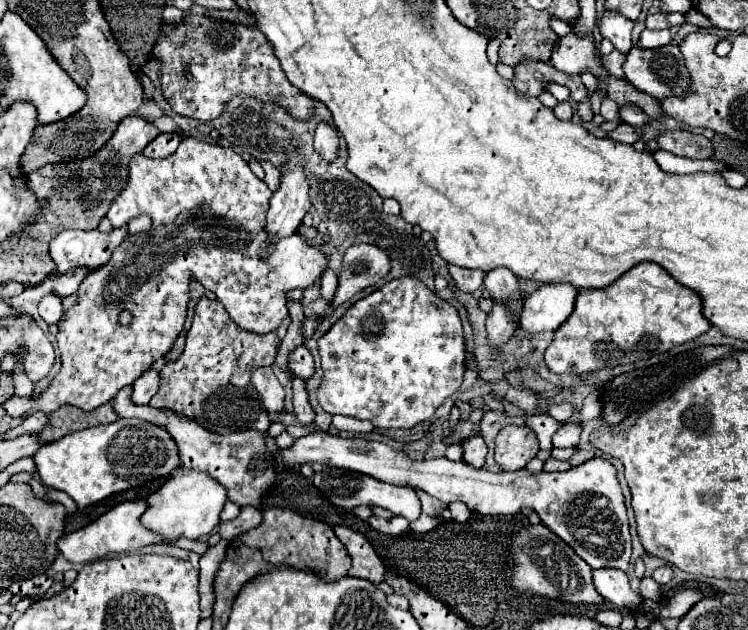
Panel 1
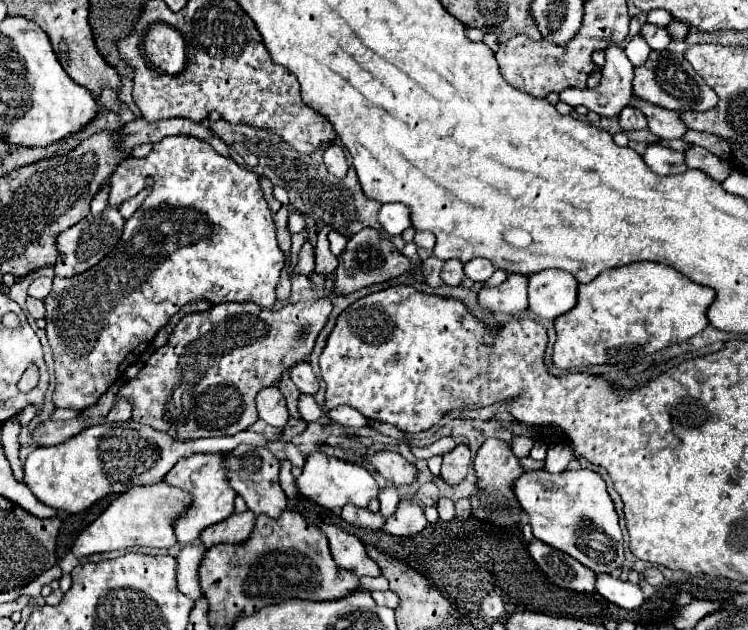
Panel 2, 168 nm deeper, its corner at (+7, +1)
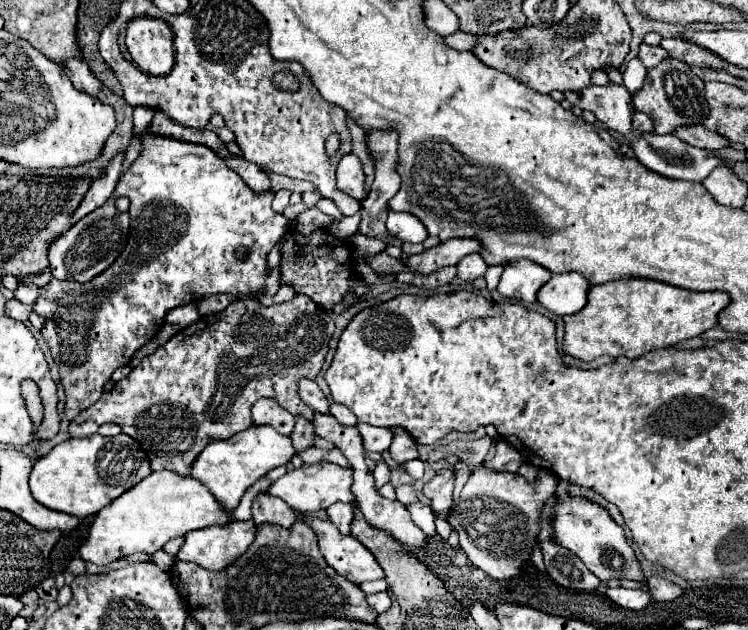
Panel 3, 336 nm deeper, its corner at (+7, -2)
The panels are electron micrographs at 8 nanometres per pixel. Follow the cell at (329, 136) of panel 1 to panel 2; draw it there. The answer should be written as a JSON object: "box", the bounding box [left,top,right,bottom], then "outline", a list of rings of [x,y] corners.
{"box":[323,145,347,177],"outline":[[[327,145],[325,151],[323,151],[323,161],[325,161],[325,167],[329,173],[333,173],[335,177],[345,177],[347,173],[347,159],[345,159],[345,153],[339,145]]]}

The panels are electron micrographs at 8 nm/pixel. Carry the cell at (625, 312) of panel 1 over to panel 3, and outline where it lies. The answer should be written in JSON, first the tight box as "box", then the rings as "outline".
{"box":[563,278,729,362],"outline":[[[623,278],[605,282],[589,290],[587,306],[581,312],[565,316],[563,346],[567,354],[585,362],[605,354],[639,358],[651,350],[701,336],[717,324],[717,314],[729,302],[729,294],[723,292],[691,292],[657,280]]]}

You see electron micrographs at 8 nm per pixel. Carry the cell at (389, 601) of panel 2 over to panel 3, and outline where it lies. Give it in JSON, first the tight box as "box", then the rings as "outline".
{"box":[367,592,391,614],"outline":[[[387,592],[367,596],[367,602],[369,602],[369,606],[371,606],[377,614],[381,614],[381,612],[385,612],[385,610],[389,610],[389,608],[391,608],[391,598],[389,598],[389,594],[387,594]]]}

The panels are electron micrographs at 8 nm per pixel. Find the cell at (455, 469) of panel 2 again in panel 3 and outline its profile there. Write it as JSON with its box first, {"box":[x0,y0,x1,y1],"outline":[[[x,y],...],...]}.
{"box":[423,470,455,518],"outline":[[[443,470],[443,472],[437,472],[423,486],[423,496],[431,500],[431,508],[433,508],[435,516],[447,518],[447,512],[451,510],[453,482],[455,482],[455,474],[451,470]]]}

